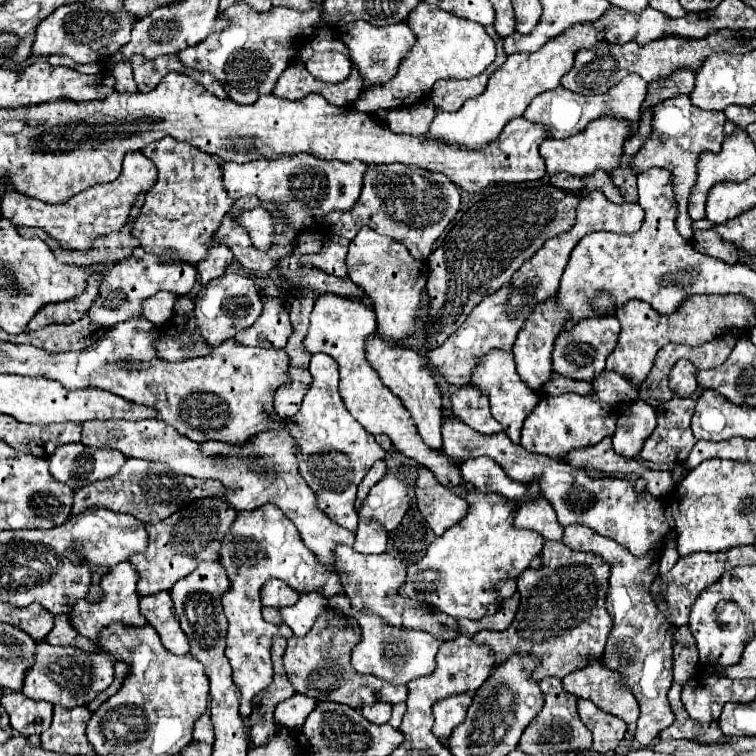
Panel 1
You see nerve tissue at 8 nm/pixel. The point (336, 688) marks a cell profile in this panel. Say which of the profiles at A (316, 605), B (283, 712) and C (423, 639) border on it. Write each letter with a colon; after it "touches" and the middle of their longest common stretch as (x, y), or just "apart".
A: touches (313, 625)
B: touches (307, 695)
C: touches (366, 673)

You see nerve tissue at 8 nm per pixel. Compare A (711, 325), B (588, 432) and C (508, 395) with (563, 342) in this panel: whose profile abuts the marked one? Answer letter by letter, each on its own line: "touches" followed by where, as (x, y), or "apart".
A: touches (617, 340)
B: touches (597, 375)
C: apart

